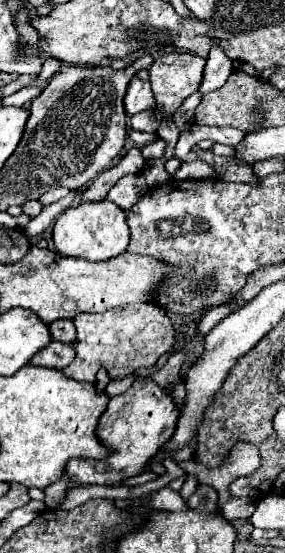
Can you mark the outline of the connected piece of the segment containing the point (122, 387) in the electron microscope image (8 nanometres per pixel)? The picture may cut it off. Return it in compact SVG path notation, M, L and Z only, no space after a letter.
M135 373L128 375L127 377L125 377L125 379L110 382L105 389L106 394L108 394L110 398L112 398L114 396L125 393L125 391L127 391L127 389L129 389L129 387L131 387L134 382L134 374Z

